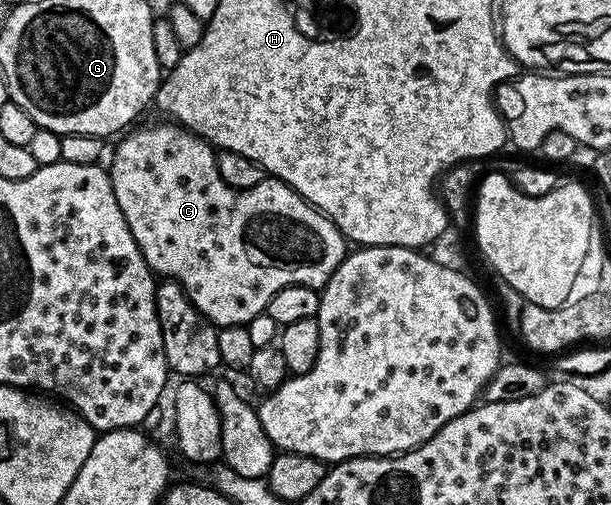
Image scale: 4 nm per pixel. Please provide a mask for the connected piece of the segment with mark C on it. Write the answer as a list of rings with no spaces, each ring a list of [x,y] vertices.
[[[163,124],[167,125],[143,125],[140,129],[132,128],[126,134],[128,137],[116,147],[115,154],[111,157],[111,165],[109,164],[113,195],[117,195],[117,207],[121,207],[121,215],[125,215],[125,223],[129,223],[129,231],[133,231],[133,239],[152,274],[179,284],[187,298],[193,303],[193,307],[197,307],[199,314],[206,317],[216,327],[246,326],[247,322],[260,316],[266,310],[269,299],[273,299],[277,291],[290,285],[304,285],[310,289],[322,290],[327,280],[333,275],[333,271],[343,262],[349,249],[348,242],[339,232],[339,228],[315,206],[310,205],[300,193],[290,189],[284,181],[265,179],[252,189],[229,187],[225,179],[221,179],[221,171],[217,171],[216,150],[208,141],[204,141],[202,137],[198,137],[197,134],[181,125]]]

